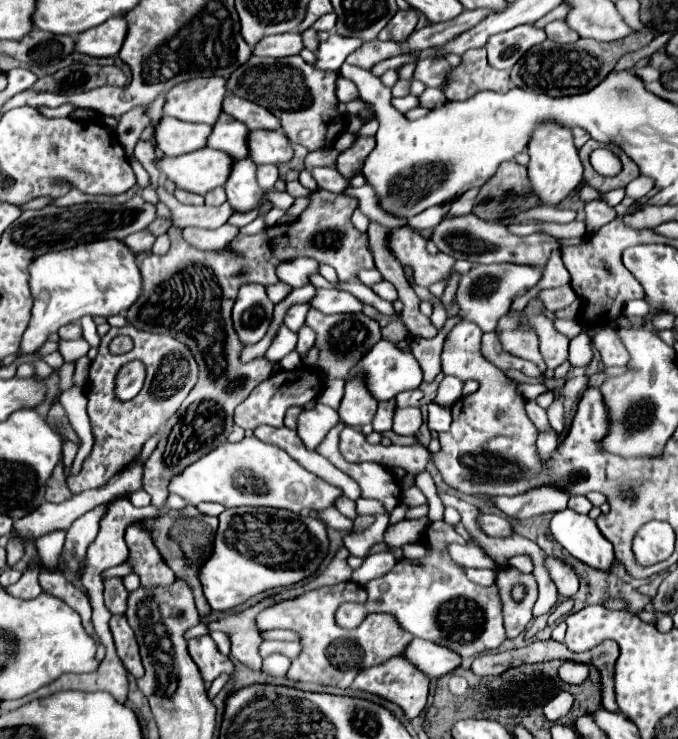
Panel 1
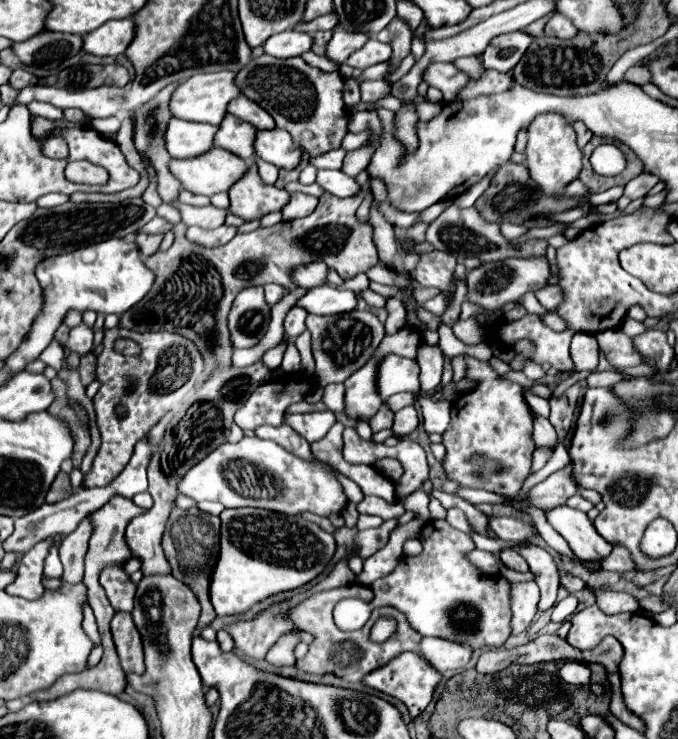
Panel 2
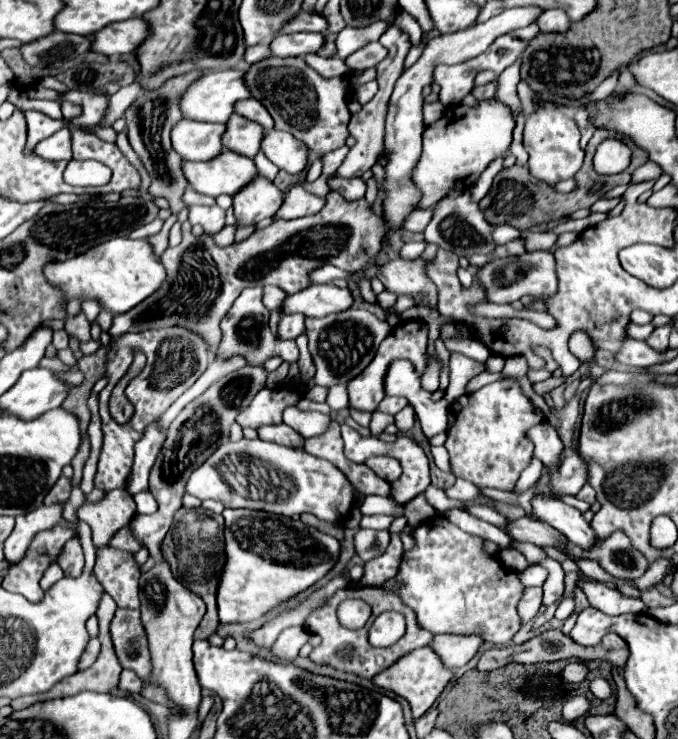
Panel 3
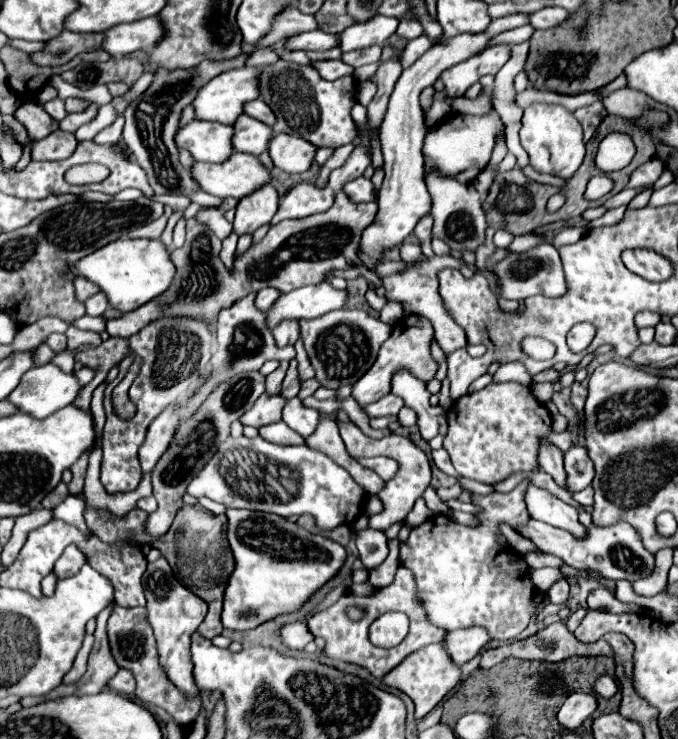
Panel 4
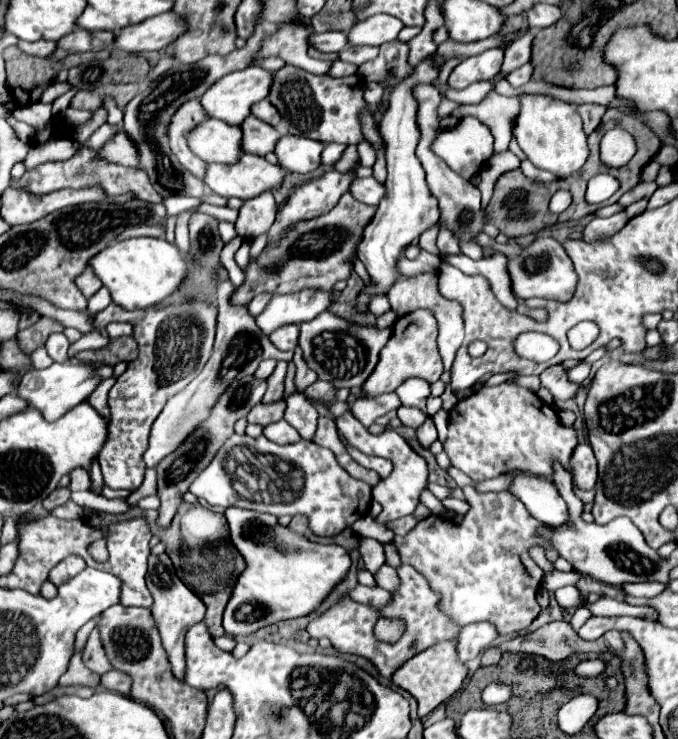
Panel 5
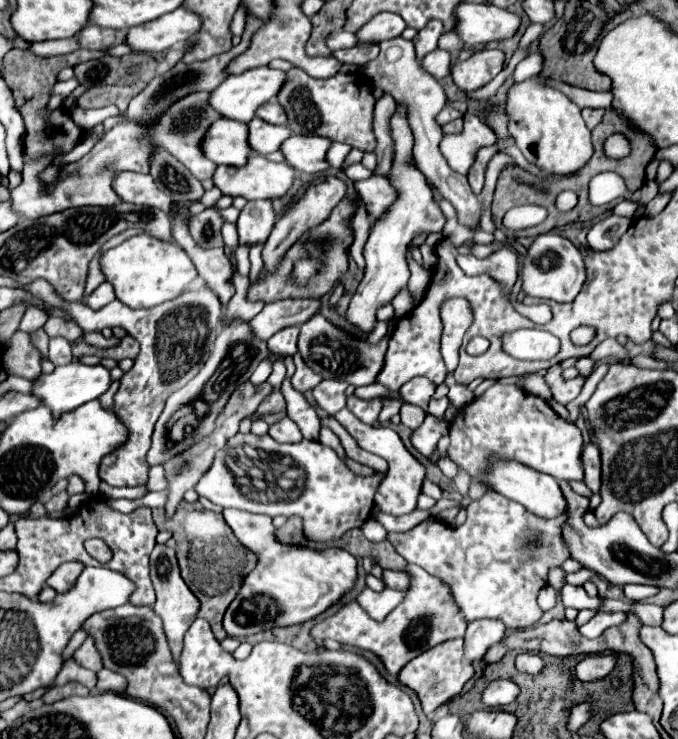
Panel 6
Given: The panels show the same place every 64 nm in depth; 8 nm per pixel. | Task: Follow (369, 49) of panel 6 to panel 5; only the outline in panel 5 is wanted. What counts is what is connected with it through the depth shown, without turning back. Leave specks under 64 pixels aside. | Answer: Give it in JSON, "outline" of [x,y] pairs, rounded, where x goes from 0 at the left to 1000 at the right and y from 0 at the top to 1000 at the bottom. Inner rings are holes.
{"outline":[[[531,62],[531,65],[507,65],[501,70],[501,81],[516,84],[516,87],[537,87],[543,81],[552,81],[558,76],[558,65],[555,62]]]}

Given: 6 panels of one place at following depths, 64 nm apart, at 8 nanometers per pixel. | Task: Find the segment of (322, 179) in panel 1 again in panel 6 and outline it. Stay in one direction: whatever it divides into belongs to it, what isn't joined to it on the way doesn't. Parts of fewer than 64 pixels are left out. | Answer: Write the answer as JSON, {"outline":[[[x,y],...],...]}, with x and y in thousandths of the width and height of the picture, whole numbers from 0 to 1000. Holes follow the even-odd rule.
{"outline":[[[546,238],[540,244],[522,246],[522,257],[534,268],[543,290],[549,290],[552,298],[555,292],[560,292],[566,281],[572,281],[572,273],[584,268],[572,249],[572,241],[563,241],[563,238]]]}

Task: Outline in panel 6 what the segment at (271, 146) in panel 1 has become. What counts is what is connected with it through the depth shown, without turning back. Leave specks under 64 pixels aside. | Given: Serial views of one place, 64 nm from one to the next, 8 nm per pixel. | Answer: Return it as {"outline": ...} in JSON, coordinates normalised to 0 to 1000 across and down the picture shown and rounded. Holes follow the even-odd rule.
{"outline":[[[428,184],[416,192],[413,203],[422,214],[422,222],[437,227],[440,233],[469,235],[484,227],[481,206],[487,200],[487,189],[475,184]]]}

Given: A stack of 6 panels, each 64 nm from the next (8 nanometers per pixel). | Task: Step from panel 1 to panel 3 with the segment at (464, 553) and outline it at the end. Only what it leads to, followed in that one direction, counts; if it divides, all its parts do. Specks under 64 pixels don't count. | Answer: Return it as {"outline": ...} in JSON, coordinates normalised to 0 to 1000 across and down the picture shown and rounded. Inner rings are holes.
{"outline":[[[779,769],[776,774],[767,774],[764,779],[773,793],[796,793],[805,782],[805,774],[799,769]]]}

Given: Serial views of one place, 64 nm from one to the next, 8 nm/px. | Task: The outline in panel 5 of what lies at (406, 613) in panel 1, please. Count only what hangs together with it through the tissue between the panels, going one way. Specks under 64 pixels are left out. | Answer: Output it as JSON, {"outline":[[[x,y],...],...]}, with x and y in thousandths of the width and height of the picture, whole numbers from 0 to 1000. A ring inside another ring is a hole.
{"outline":[[[686,658],[681,660],[686,675],[693,682],[693,693],[684,698],[678,709],[664,706],[655,698],[631,698],[628,704],[617,706],[599,725],[584,725],[581,739],[587,742],[587,750],[593,760],[611,766],[619,777],[625,777],[628,788],[634,790],[637,801],[646,804],[646,825],[664,836],[676,847],[690,847],[699,842],[723,842],[732,847],[737,861],[755,861],[761,855],[770,855],[782,847],[782,842],[794,834],[796,820],[791,815],[791,801],[796,796],[796,782],[802,771],[791,766],[791,760],[779,752],[779,739],[794,736],[805,742],[808,758],[817,760],[823,752],[808,742],[805,731],[796,731],[791,725],[794,704],[788,704],[773,682],[749,664],[717,666],[708,668],[699,660]]]}

